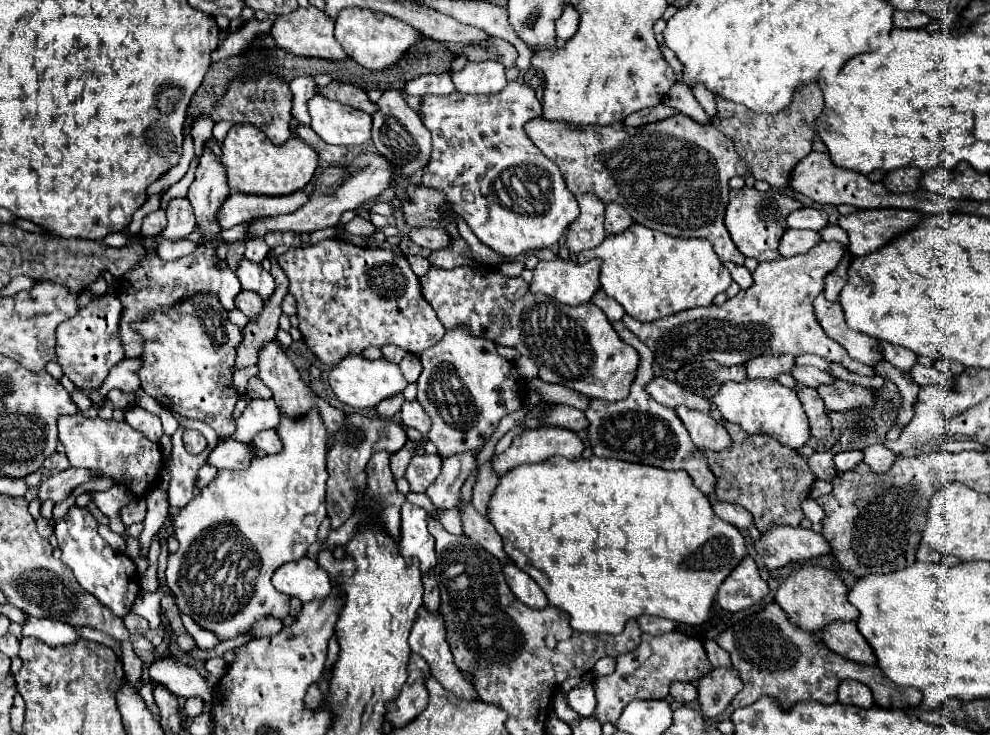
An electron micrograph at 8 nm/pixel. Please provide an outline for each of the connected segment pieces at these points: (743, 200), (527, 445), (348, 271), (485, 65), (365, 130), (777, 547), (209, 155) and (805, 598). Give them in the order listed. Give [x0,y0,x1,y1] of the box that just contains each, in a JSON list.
[[725,187,801,261],[493,427,583,475],[279,237,445,367],[449,61,505,95],[309,95,371,145],[753,525,831,569],[187,149,231,233],[775,567,859,633]]

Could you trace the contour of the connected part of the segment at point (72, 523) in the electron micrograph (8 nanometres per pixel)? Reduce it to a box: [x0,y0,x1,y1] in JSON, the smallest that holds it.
[53,505,139,617]

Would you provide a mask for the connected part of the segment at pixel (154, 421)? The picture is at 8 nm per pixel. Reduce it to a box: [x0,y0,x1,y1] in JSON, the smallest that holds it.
[125,405,163,443]

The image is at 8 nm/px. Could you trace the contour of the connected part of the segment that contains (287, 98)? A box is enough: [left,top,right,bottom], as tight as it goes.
[211,75,293,145]

